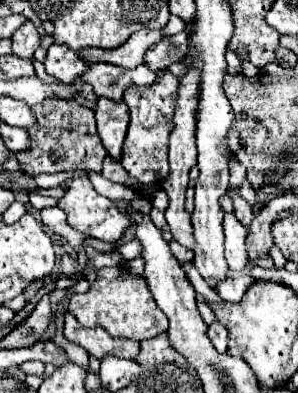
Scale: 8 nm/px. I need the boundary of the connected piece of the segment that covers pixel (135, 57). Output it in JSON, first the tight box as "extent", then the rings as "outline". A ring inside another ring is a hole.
{"extent":[79,29,165,69],"outline":[[[141,29],[137,33],[133,33],[133,37],[129,37],[127,43],[123,43],[121,47],[115,49],[99,49],[99,47],[89,47],[89,49],[81,49],[79,57],[89,61],[89,63],[113,63],[113,65],[121,65],[125,69],[133,69],[139,63],[143,63],[145,53],[149,51],[151,45],[157,45],[157,41],[165,39],[163,31],[159,29]]]}

